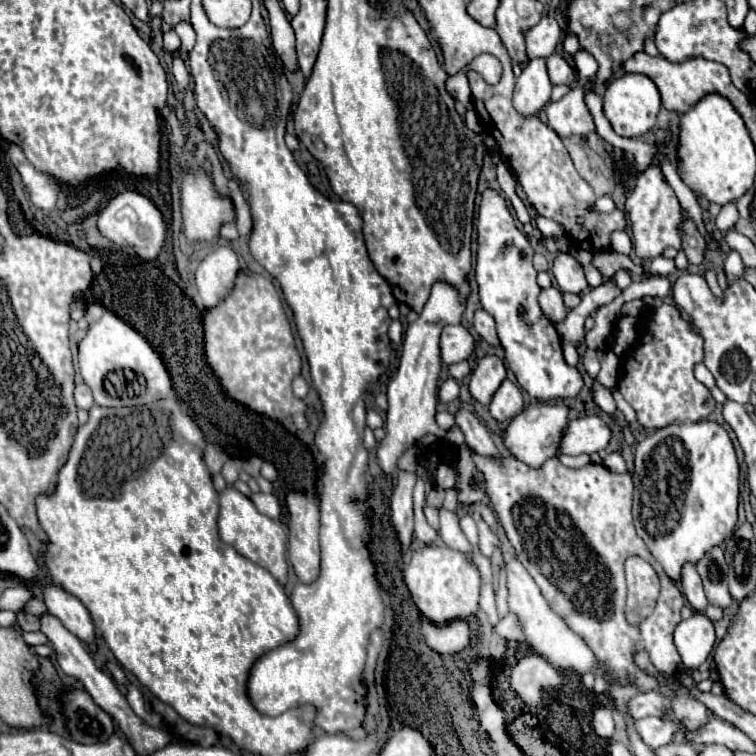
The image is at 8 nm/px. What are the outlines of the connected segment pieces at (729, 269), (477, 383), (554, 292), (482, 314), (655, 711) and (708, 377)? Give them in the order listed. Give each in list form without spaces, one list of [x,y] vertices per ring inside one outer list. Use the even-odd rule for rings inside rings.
[[[731,250],[727,260],[725,260],[725,276],[727,276],[727,282],[733,282],[733,278],[743,278],[743,272],[745,272],[745,264],[741,260],[741,256]]]
[[[489,354],[483,356],[477,362],[477,368],[471,372],[471,380],[469,380],[471,396],[481,404],[489,404],[503,380],[505,380],[503,360]]]
[[[547,288],[547,290],[543,290],[543,292],[539,294],[539,304],[541,304],[545,316],[547,316],[551,322],[559,324],[559,322],[565,320],[567,308],[565,308],[563,298],[561,298],[561,292],[559,292],[557,288]]]
[[[477,310],[473,316],[473,328],[481,334],[483,340],[487,340],[491,346],[499,346],[499,338],[495,332],[495,320],[485,312],[485,310]]]
[[[655,690],[637,694],[627,702],[627,712],[633,718],[645,718],[645,716],[659,716],[665,710],[671,710],[671,700]]]
[[[697,364],[697,366],[695,366],[695,378],[697,378],[699,382],[703,382],[707,388],[713,388],[713,386],[715,386],[713,374],[711,374],[703,364]]]

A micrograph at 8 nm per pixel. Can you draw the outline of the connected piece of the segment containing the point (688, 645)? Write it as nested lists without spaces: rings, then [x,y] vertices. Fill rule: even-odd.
[[[693,612],[691,618],[681,620],[673,632],[677,652],[687,670],[699,668],[711,654],[715,644],[713,622],[701,614]]]

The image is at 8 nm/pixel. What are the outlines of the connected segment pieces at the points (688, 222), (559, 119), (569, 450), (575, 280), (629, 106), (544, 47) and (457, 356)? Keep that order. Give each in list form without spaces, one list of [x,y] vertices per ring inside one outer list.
[[[685,214],[685,220],[683,220],[683,230],[685,230],[685,236],[683,236],[683,250],[689,258],[691,264],[701,264],[703,262],[703,252],[705,252],[705,240],[703,236],[697,232],[693,220]]]
[[[573,88],[559,102],[551,102],[545,106],[545,114],[549,118],[549,126],[561,136],[583,136],[595,130],[593,118],[581,98],[583,88]]]
[[[585,416],[577,420],[569,420],[565,434],[559,442],[559,454],[579,456],[593,454],[607,446],[611,438],[611,430],[599,416]]]
[[[559,252],[551,270],[553,270],[553,276],[555,276],[555,280],[563,292],[581,294],[589,288],[581,264],[571,254]]]
[[[623,74],[621,78],[615,78],[607,84],[607,90],[603,94],[603,112],[605,118],[611,122],[613,130],[619,136],[643,136],[647,134],[655,122],[657,122],[657,114],[661,108],[661,96],[657,86],[653,84],[651,78],[643,76],[643,74]]]
[[[543,16],[537,26],[533,26],[527,36],[527,56],[533,58],[547,58],[555,52],[559,40],[561,40],[561,28],[555,18]]]
[[[445,326],[441,334],[441,358],[445,364],[467,360],[475,348],[475,340],[465,326]]]

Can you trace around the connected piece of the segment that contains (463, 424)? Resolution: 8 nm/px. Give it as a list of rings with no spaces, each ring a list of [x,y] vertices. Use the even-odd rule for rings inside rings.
[[[459,410],[455,414],[455,422],[459,424],[459,428],[465,434],[465,442],[471,450],[475,450],[481,456],[489,456],[489,458],[501,458],[499,448],[495,446],[489,430],[479,422],[479,418],[471,412]]]

